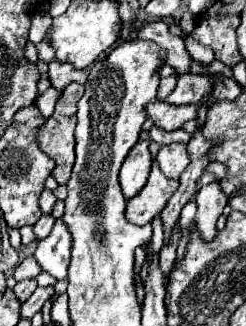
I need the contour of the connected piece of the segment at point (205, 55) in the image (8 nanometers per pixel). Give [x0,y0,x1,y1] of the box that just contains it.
[186,36,214,64]

